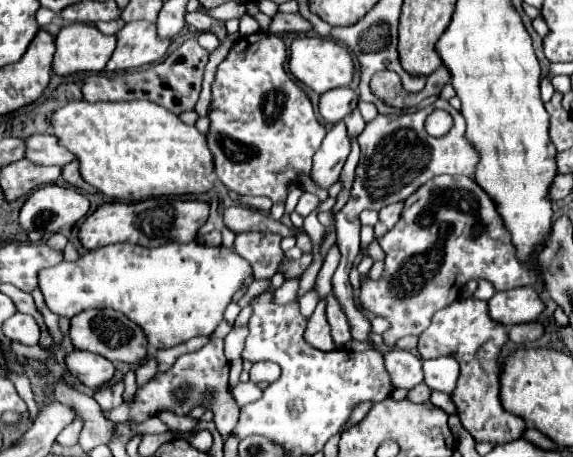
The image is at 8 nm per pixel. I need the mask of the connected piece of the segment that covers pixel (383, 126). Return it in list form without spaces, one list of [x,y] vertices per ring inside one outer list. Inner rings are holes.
[[[437,99],[433,105],[423,107],[415,113],[405,115],[377,115],[373,121],[369,121],[363,129],[363,133],[357,137],[361,147],[361,161],[357,165],[357,177],[351,189],[351,197],[347,205],[335,215],[335,227],[337,227],[337,243],[341,249],[341,263],[333,275],[333,295],[343,307],[343,313],[347,315],[347,321],[351,323],[351,337],[355,341],[369,341],[371,335],[371,321],[367,313],[357,307],[355,293],[349,283],[349,271],[353,267],[355,257],[359,255],[359,213],[365,209],[379,211],[385,205],[405,201],[411,193],[415,193],[423,183],[437,175],[473,175],[475,167],[479,163],[479,153],[467,143],[465,139],[465,119],[463,115],[449,105],[445,99]],[[435,109],[447,109],[453,117],[453,129],[445,137],[431,137],[427,135],[423,123],[427,115]],[[425,117],[425,119],[417,119]]]

